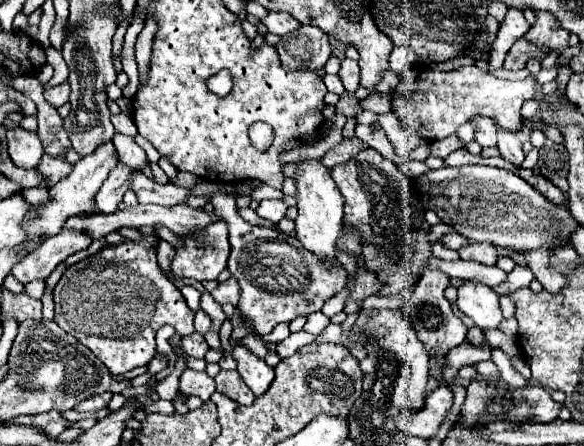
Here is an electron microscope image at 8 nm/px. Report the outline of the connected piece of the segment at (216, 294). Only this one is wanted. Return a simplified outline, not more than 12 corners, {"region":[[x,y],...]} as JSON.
{"region":[[237,280],[219,284],[211,296],[217,304],[237,304]]}

